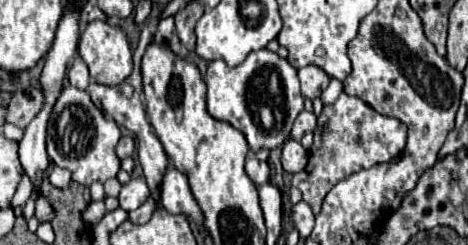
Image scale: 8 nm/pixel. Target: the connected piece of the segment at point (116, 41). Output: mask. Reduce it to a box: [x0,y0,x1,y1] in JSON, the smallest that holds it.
[77,21,133,87]

